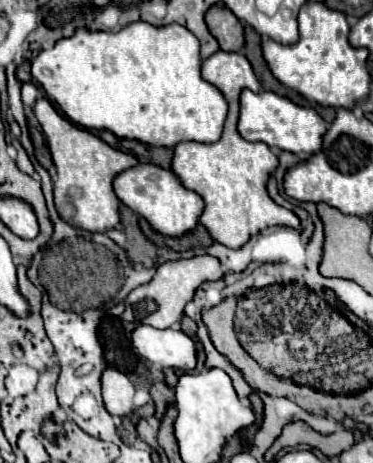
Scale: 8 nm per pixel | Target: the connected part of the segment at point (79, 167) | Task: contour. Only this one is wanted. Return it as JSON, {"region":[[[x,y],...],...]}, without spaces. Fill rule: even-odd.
{"region":[[[38,98],[34,104],[34,114],[38,122],[42,124],[42,130],[48,138],[48,148],[52,154],[52,160],[58,170],[58,178],[54,182],[54,200],[56,208],[62,204],[72,204],[74,212],[66,218],[68,224],[88,230],[88,232],[106,232],[110,228],[116,228],[120,224],[120,200],[116,198],[112,190],[112,180],[138,164],[138,158],[132,154],[120,152],[106,142],[102,142],[96,134],[72,124],[62,114],[56,112],[56,108],[50,104],[48,98]],[[70,188],[78,188],[80,196],[68,196]]]}

